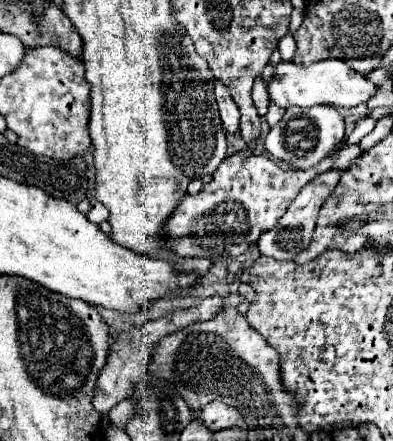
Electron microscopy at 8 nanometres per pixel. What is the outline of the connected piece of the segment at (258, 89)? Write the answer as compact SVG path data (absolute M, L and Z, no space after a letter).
M256 79L254 81L254 89L252 89L252 101L254 101L254 107L258 111L260 117L264 117L268 113L268 105L270 105L270 99L268 99L268 91L266 91L266 85L262 79Z

